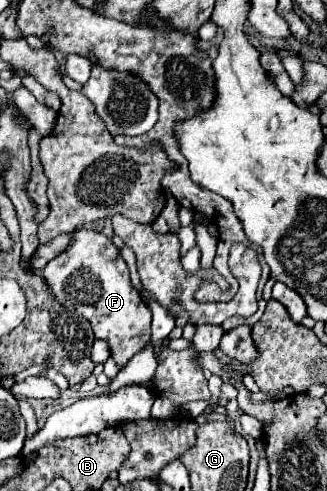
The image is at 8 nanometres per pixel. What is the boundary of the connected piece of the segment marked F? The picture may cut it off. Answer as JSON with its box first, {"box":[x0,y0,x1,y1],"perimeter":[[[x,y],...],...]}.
{"box":[43,230,151,366],"perimeter":[[[77,230],[71,234],[73,246],[53,258],[43,268],[43,278],[57,302],[87,318],[93,326],[95,338],[109,344],[111,356],[119,366],[137,354],[151,336],[151,310],[145,306],[141,294],[133,288],[129,268],[115,244],[93,230]]]}

